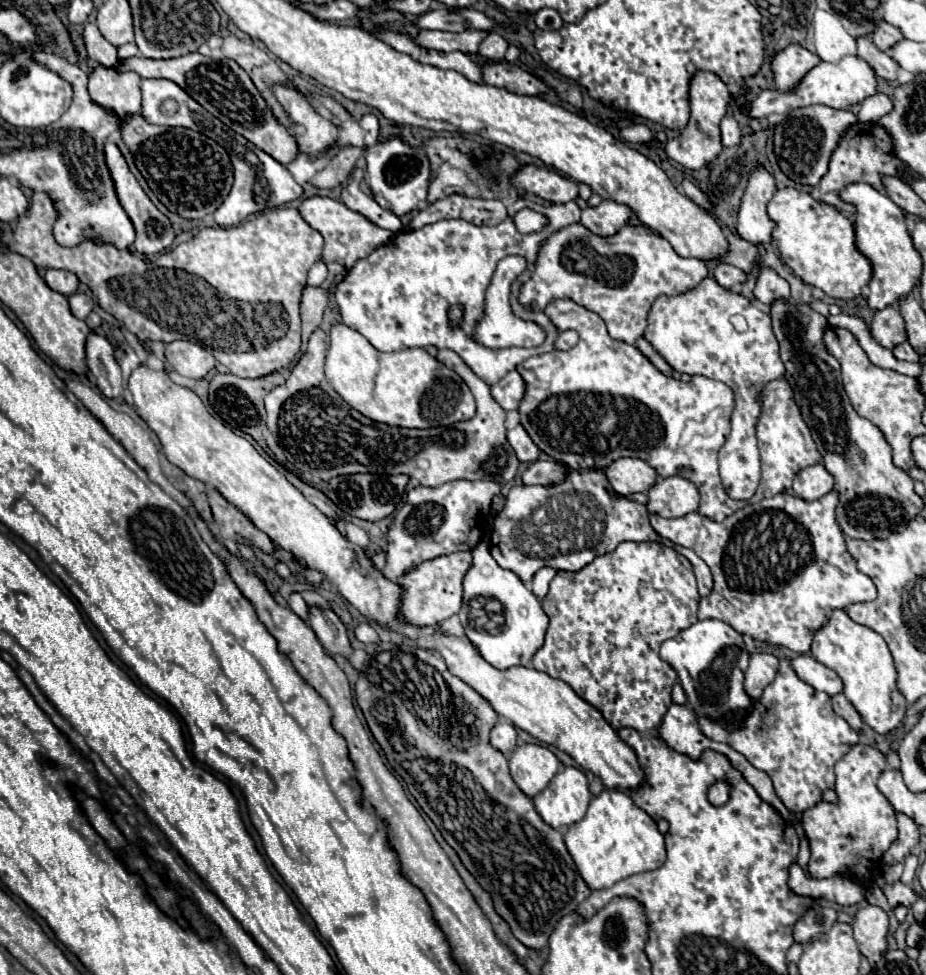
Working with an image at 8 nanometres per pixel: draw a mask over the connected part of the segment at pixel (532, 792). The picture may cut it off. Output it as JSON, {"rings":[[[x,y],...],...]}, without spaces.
{"rings":[[[519,744],[509,758],[509,768],[521,792],[533,798],[559,772],[559,760],[545,746]]]}

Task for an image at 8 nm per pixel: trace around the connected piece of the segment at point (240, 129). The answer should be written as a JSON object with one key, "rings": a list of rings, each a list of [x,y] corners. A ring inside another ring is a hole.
{"rings":[[[199,52],[187,54],[171,60],[147,60],[147,58],[127,58],[115,66],[119,72],[137,72],[141,78],[165,78],[181,86],[193,100],[197,100],[209,114],[217,116],[225,126],[253,142],[257,148],[265,150],[277,162],[291,162],[297,156],[297,142],[291,130],[281,126],[265,100],[253,86],[251,78],[243,68],[239,68],[233,60],[213,60],[209,56],[201,56]]]}

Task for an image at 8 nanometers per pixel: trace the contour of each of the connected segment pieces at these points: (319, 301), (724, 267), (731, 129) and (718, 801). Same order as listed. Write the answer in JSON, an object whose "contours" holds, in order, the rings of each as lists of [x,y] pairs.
{"contours":[[[[307,286],[301,298],[301,320],[303,320],[303,342],[307,344],[309,336],[319,328],[325,308],[329,306],[331,292],[327,288]]],[[[721,262],[721,264],[717,264],[715,280],[717,280],[723,288],[731,288],[731,286],[735,286],[737,282],[739,282],[739,284],[747,282],[747,274],[745,274],[741,268],[735,268],[735,266],[731,266],[731,264]]],[[[727,114],[721,120],[721,138],[723,138],[723,146],[737,146],[741,142],[741,128],[733,118],[733,114]]],[[[717,780],[707,790],[707,798],[713,806],[723,806],[729,800],[729,794],[731,794],[731,784],[727,780]]]]}

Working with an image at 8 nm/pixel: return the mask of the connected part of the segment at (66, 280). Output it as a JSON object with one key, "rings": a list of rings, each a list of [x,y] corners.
{"rings":[[[47,270],[43,280],[47,282],[47,286],[51,290],[65,294],[65,296],[73,294],[77,290],[77,284],[79,284],[77,276],[73,272],[67,272],[67,270]]]}

